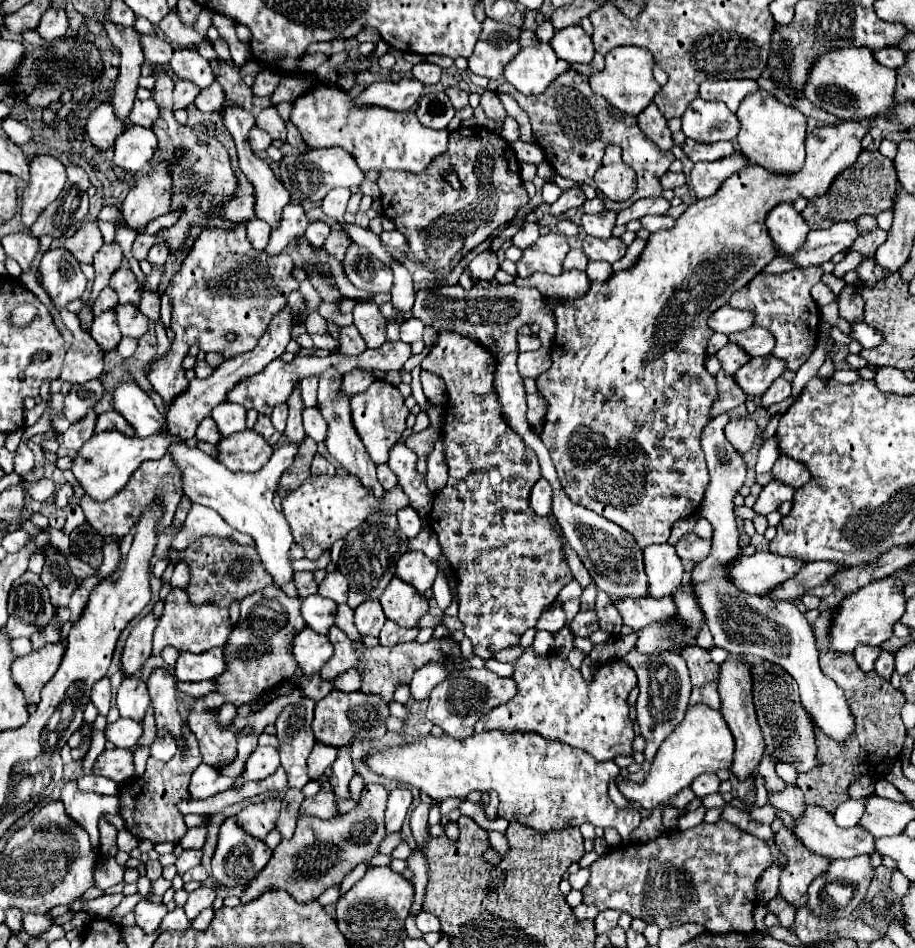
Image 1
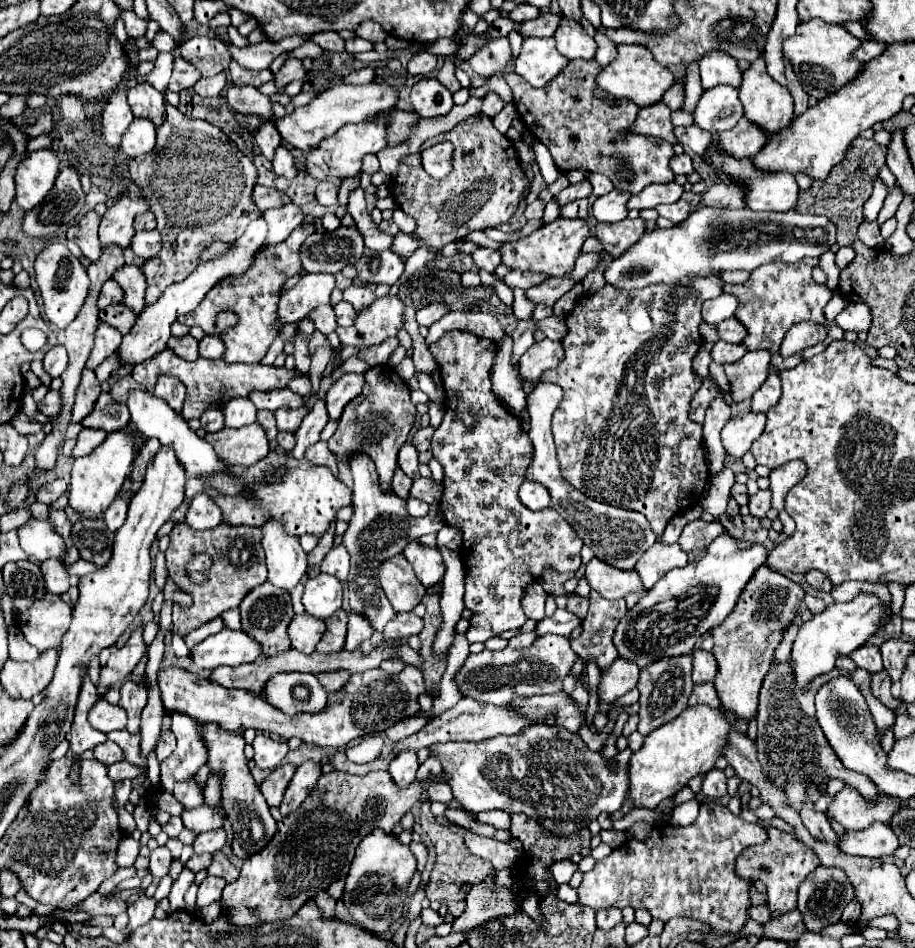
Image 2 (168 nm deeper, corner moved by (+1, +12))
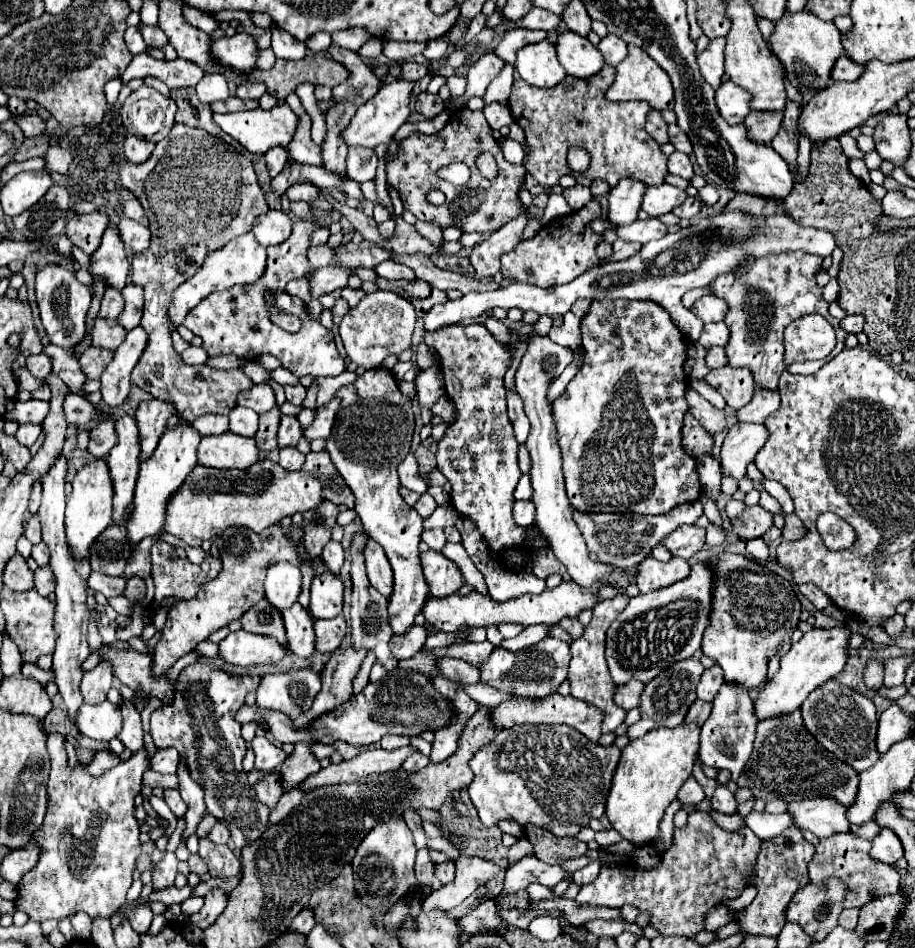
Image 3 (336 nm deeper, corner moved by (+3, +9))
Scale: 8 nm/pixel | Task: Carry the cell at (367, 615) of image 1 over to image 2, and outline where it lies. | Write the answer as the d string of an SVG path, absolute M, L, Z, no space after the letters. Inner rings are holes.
M350 614L350 622L348 622L348 636L344 642L344 650L356 650L360 646L360 642L364 642L366 638L370 638L374 634L374 630L370 628L370 624L366 624L366 620L362 620L362 616L358 614Z

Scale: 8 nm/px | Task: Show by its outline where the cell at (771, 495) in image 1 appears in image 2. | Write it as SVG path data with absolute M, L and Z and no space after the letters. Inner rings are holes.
M770 490L758 492L756 496L752 496L748 506L750 506L750 514L752 514L754 518L764 518L766 512L770 510Z

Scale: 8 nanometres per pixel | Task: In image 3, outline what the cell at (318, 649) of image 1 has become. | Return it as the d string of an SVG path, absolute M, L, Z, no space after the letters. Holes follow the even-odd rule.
M294 603L290 609L282 611L286 633L288 633L288 645L290 651L298 657L310 657L314 653L314 619L308 615L308 611Z

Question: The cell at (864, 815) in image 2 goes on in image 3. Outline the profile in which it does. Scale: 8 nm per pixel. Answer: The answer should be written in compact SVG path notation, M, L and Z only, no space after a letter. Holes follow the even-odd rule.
M804 799L788 805L788 811L796 817L796 825L802 831L810 831L816 837L830 837L832 833L848 833L850 823L846 819L848 807L836 803L836 799Z

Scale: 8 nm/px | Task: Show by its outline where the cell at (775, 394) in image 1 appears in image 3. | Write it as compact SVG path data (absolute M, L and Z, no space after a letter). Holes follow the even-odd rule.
M756 391L752 401L738 411L738 421L746 423L764 423L770 413L774 413L780 407L780 395L778 391Z

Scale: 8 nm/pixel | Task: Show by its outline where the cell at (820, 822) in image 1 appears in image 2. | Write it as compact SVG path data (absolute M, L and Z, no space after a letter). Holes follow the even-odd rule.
M874 822L870 828L858 832L846 832L846 836L840 838L840 850L852 856L892 856L898 846L898 836L890 828L890 824L884 822Z

